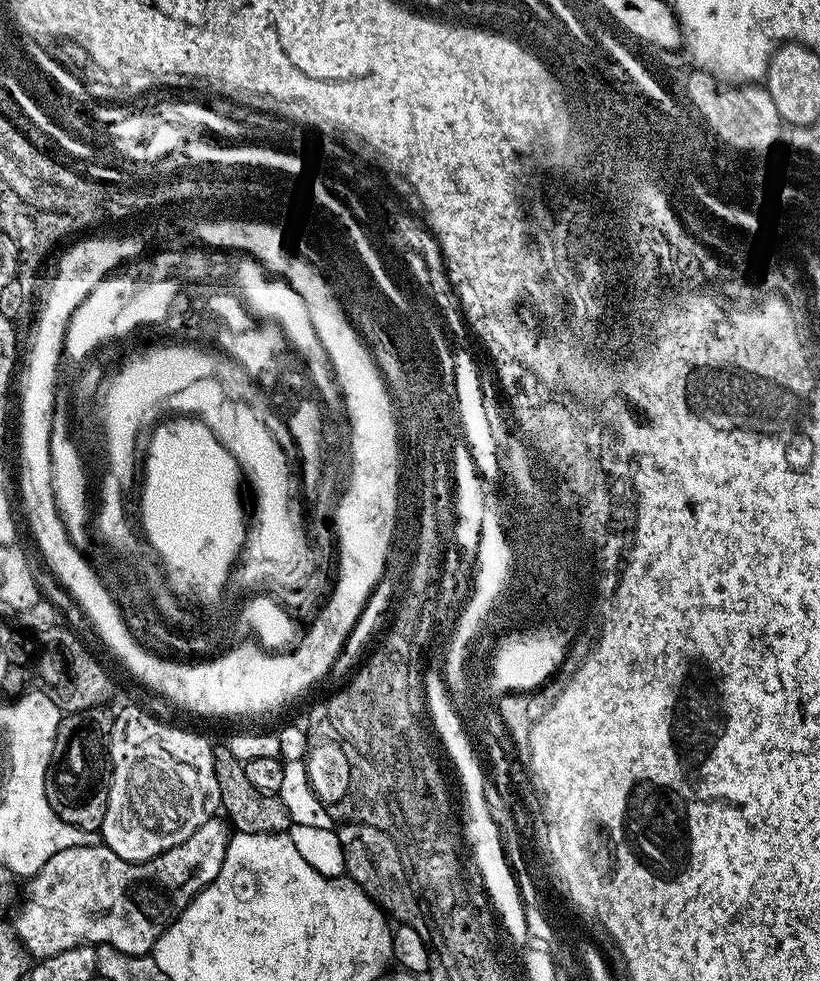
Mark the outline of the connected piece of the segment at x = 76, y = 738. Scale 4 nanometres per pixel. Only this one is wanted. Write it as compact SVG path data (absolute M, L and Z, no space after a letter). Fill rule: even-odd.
M107 707L67 713L56 731L52 761L44 779L48 804L66 822L87 832L99 832L108 801L110 761L108 736L112 733L113 713Z

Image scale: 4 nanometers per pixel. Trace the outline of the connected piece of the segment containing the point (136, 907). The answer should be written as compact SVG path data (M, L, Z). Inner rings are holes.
M210 816L194 834L190 834L190 838L186 838L186 842L149 860L123 860L103 842L58 850L54 858L31 873L32 881L24 896L24 906L14 924L16 937L25 951L36 958L53 956L83 943L93 946L109 944L126 954L149 955L160 935L172 925L182 909L216 877L231 837L229 823L221 817Z

